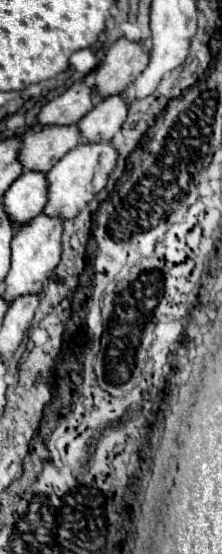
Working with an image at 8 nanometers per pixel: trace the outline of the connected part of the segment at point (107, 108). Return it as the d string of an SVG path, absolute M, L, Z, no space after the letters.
M125 92L117 96L109 96L101 100L89 114L85 114L77 128L85 142L105 142L111 140L123 126L127 118L127 102Z

